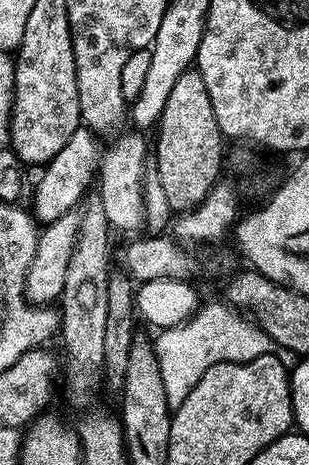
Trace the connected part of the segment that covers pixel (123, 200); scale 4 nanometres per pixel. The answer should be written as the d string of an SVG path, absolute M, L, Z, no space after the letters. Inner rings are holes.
M130 129L119 135L99 157L97 172L97 198L105 209L108 227L119 231L135 231L144 226L145 197L143 196L143 178L149 170L149 143L142 139L140 132ZM119 230L119 231L118 231Z

